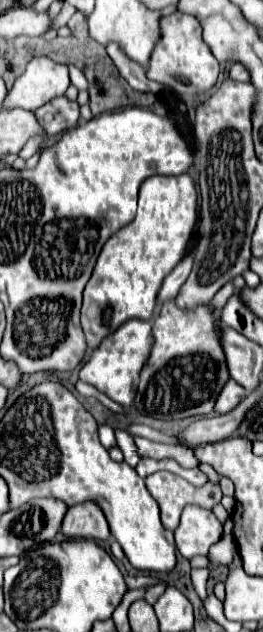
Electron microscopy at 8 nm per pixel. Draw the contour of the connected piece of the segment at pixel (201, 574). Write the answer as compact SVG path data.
M191 568L191 582L195 586L195 592L201 596L201 600L207 596L205 592L207 576L209 576L209 568Z

